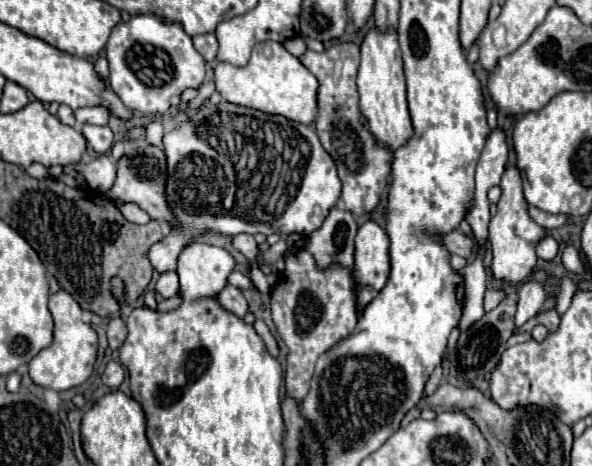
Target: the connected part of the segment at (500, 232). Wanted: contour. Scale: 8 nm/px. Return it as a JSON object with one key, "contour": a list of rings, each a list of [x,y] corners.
{"contour":[[[517,168],[505,170],[505,174],[501,178],[501,190],[503,190],[503,194],[497,204],[497,212],[489,224],[489,240],[491,240],[491,248],[493,248],[493,260],[491,260],[489,270],[491,270],[493,280],[505,282],[509,286],[517,286],[531,276],[531,272],[537,264],[535,244],[545,236],[545,232],[527,214],[527,202],[523,198],[521,176],[519,176]]]}

